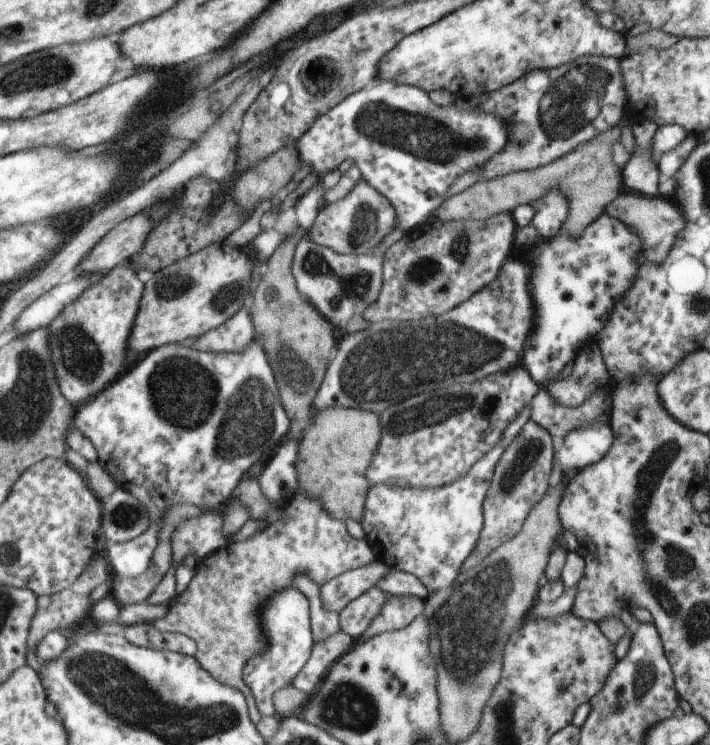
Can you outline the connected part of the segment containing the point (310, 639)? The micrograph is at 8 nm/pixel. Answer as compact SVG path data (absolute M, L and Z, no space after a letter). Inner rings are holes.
M289 586L283 592L277 592L265 610L261 610L261 626L265 630L265 638L269 648L263 654L257 654L249 660L245 666L245 682L252 687L256 695L257 705L262 716L277 717L275 694L283 690L284 686L291 686L297 672L307 664L312 656L315 637L312 635L311 607L308 605L308 598Z

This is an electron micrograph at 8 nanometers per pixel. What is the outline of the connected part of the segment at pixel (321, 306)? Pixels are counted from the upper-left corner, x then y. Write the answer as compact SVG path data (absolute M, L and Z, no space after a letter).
M394 228L389 236L381 240L381 244L365 254L353 256L353 254L339 254L328 247L317 245L303 236L296 243L291 260L291 271L295 280L297 291L300 292L307 302L319 310L329 322L339 324L339 328L355 314L363 318L363 311L367 306L376 302L377 292L381 286L381 266L387 251L391 246L396 245L403 237L404 232Z

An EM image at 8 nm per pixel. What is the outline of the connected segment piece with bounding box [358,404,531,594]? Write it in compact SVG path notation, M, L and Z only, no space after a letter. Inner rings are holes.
M527 404L515 420L505 426L500 442L451 484L439 488L401 488L375 484L369 488L363 516L358 524L363 528L364 541L374 552L374 559L383 562L389 570L413 574L430 594L452 585L461 574L461 566L477 545L477 536L484 523L481 502L484 502L485 494L488 493L496 463L503 450L519 434L521 426L530 419L529 414L531 408Z

